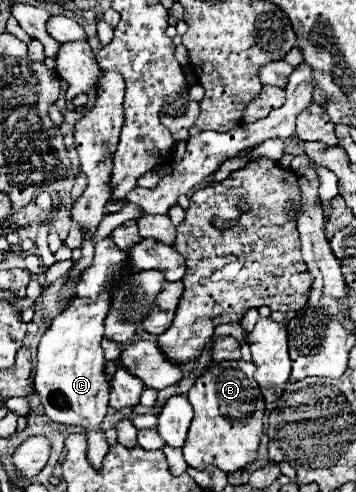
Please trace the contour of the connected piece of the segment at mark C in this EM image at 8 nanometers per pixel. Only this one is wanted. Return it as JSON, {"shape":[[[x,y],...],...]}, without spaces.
{"shape":[[[109,293],[85,301],[75,295],[41,337],[35,365],[35,391],[41,397],[45,415],[63,425],[81,425],[87,429],[87,459],[95,469],[101,469],[103,457],[109,453],[109,443],[101,429],[109,407],[109,379],[103,373],[105,357],[101,349],[109,301]]]}

